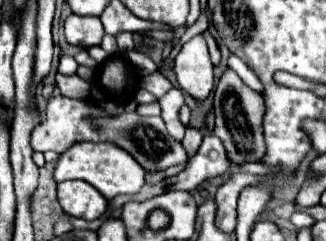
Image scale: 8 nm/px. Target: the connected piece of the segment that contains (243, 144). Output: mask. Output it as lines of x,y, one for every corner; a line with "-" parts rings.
226,69
216,85
214,113
216,113
214,135
220,137
232,161
260,161
260,157
266,151
262,137
262,115
264,115
262,95
252,91
232,69

